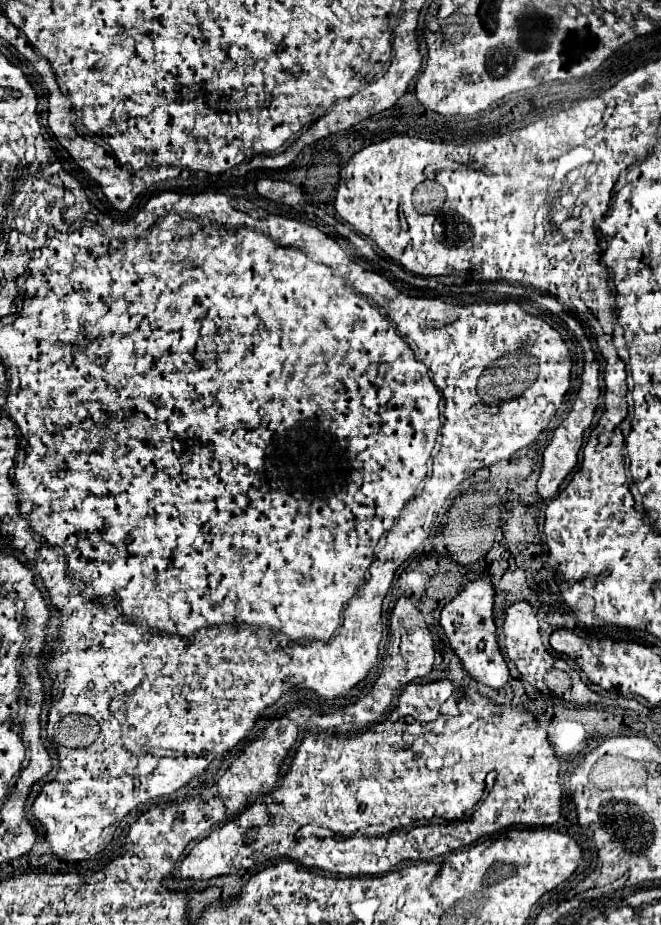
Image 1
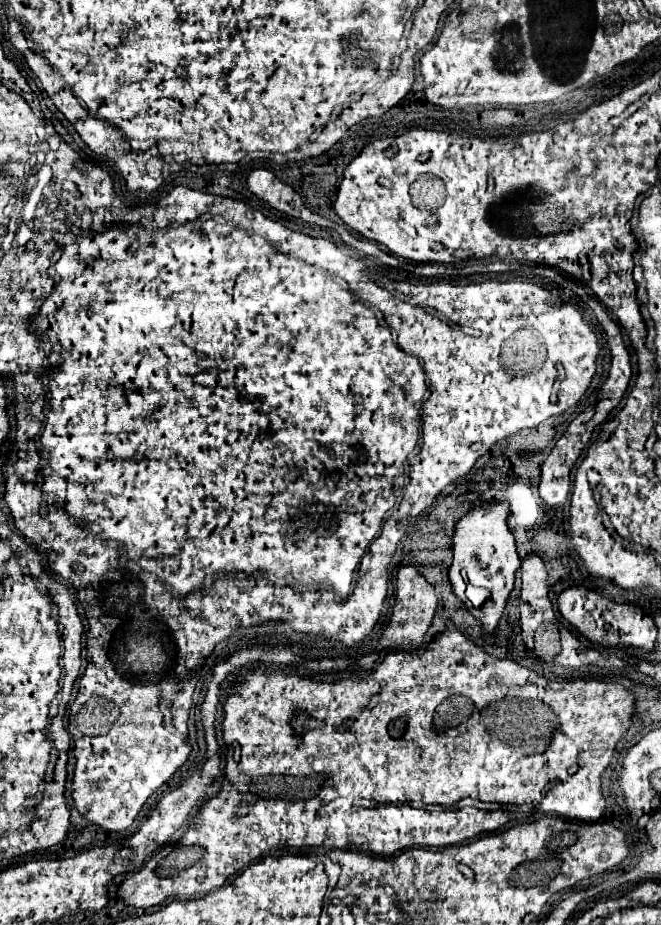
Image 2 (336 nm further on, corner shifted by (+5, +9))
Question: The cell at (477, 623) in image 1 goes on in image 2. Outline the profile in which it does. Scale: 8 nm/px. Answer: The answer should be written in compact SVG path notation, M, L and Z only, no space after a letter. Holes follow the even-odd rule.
M482 503L482 505L476 505L456 523L454 543L452 543L454 561L452 561L450 573L448 573L452 589L462 599L462 603L468 607L468 611L490 633L496 629L498 619L502 617L502 611L506 607L506 599L508 599L508 595L512 591L512 585L514 585L514 573L520 567L520 557L516 553L516 541L514 541L514 535L510 533L510 529L508 529L508 517L510 517L508 503ZM462 569L466 569L472 585L488 589L488 597L486 597L482 609L474 609L466 599L466 595L464 595L466 583L460 575Z

